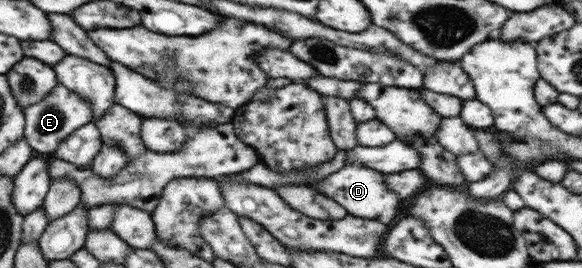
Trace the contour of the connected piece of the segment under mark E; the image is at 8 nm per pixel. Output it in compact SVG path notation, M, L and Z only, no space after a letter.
M63 84L56 85L39 103L27 106L25 114L26 132L23 134L24 139L33 150L36 150L40 155L49 157L72 134L73 130L93 122L93 106Z

